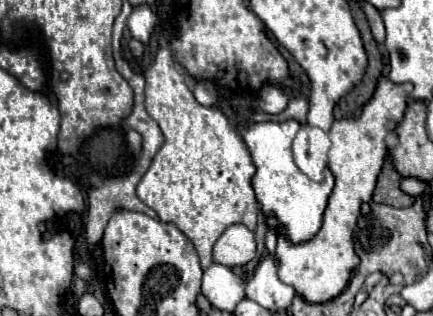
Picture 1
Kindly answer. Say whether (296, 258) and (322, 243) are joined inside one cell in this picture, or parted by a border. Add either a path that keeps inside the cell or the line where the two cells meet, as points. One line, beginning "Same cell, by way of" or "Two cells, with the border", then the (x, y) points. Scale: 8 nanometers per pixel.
Same cell, by way of (309, 253)

